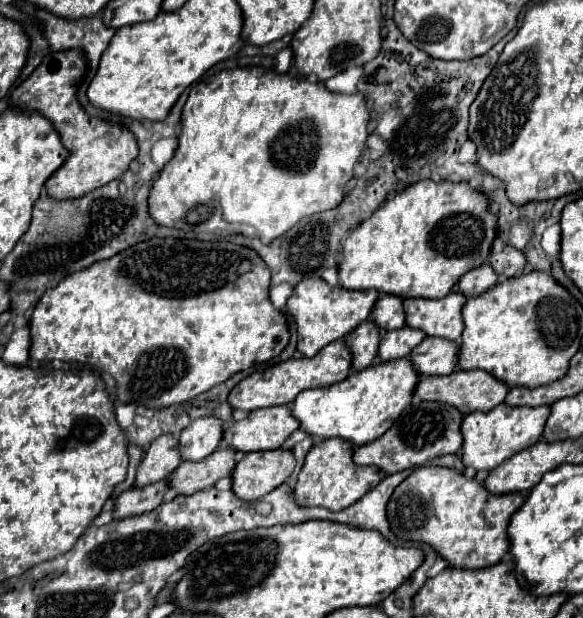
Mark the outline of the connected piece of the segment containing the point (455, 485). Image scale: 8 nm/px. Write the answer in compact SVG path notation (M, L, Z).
M426 465L416 469L396 487L388 503L388 521L396 537L432 545L450 567L480 569L490 567L508 555L508 523L522 503L522 493L492 495L482 483L460 471Z

